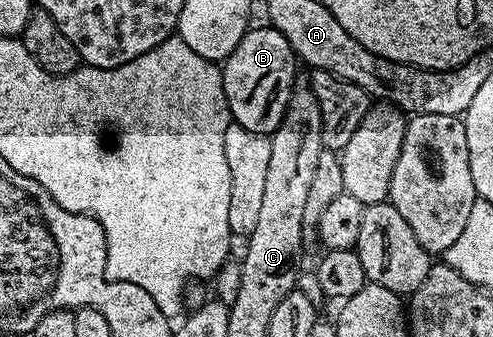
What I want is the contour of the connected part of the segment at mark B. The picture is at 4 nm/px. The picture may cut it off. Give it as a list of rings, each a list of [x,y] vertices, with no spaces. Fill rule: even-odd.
[[[264,26],[247,31],[221,64],[223,89],[232,121],[245,126],[245,130],[264,134],[275,132],[285,114],[291,89],[295,86],[295,64],[295,51],[277,29]]]

